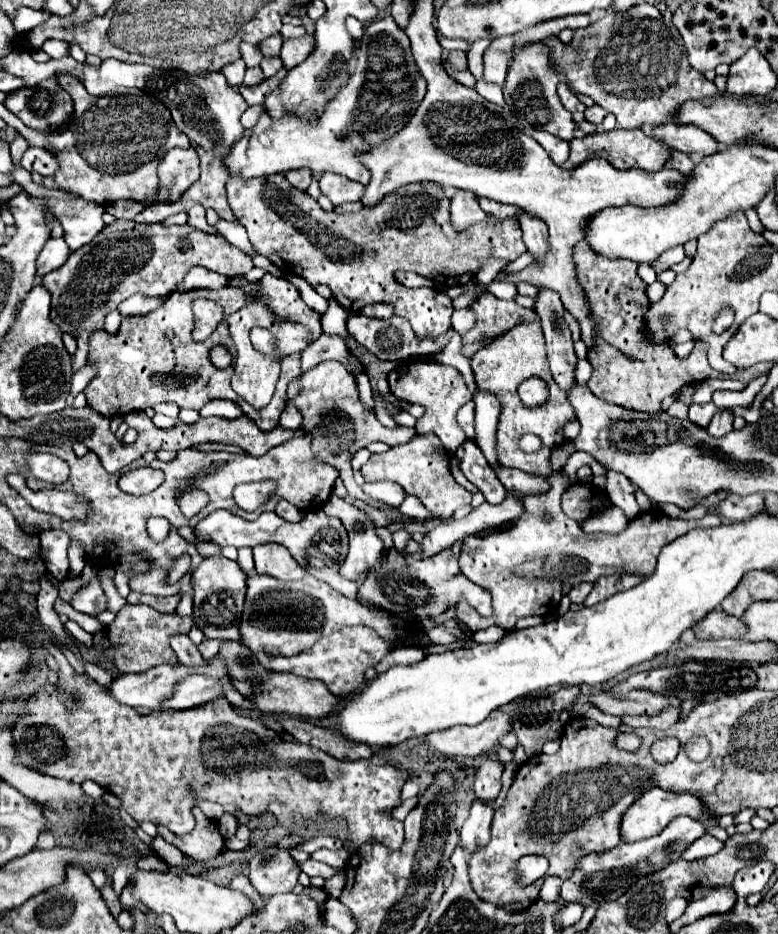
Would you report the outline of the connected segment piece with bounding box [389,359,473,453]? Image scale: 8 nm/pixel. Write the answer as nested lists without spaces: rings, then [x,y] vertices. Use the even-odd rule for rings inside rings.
[[[409,361],[399,365],[395,371],[389,373],[389,385],[391,391],[395,393],[395,397],[403,399],[403,401],[411,401],[411,403],[419,403],[425,407],[425,415],[417,421],[415,431],[417,433],[435,433],[443,447],[449,453],[455,453],[455,449],[465,441],[465,433],[459,429],[457,421],[455,421],[455,413],[459,409],[459,401],[471,401],[473,395],[471,391],[465,387],[465,381],[461,377],[461,373],[455,367],[449,365],[441,365],[437,361]],[[465,389],[465,395],[463,395]]]

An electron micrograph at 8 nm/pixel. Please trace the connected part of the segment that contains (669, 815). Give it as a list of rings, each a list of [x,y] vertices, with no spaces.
[[[653,787],[649,791],[645,791],[623,815],[621,819],[621,837],[625,837],[625,841],[641,841],[653,835],[659,835],[669,821],[673,821],[679,815],[689,815],[697,821],[701,821],[707,827],[715,827],[717,825],[717,817],[711,813],[711,809],[693,793],[675,793],[675,791],[665,791],[661,787]]]

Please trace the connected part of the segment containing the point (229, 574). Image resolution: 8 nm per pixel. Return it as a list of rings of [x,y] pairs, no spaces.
[[[239,549],[237,561],[225,557],[207,557],[193,573],[195,625],[205,633],[207,639],[241,639],[239,627],[247,593],[247,573],[253,571],[253,549]]]

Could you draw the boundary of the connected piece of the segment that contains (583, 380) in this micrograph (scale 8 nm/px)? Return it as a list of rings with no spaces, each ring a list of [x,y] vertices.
[[[579,359],[577,361],[577,371],[575,371],[575,375],[577,375],[577,383],[581,383],[583,387],[587,387],[587,381],[591,379],[591,375],[593,375],[593,365],[587,361],[587,359]]]

